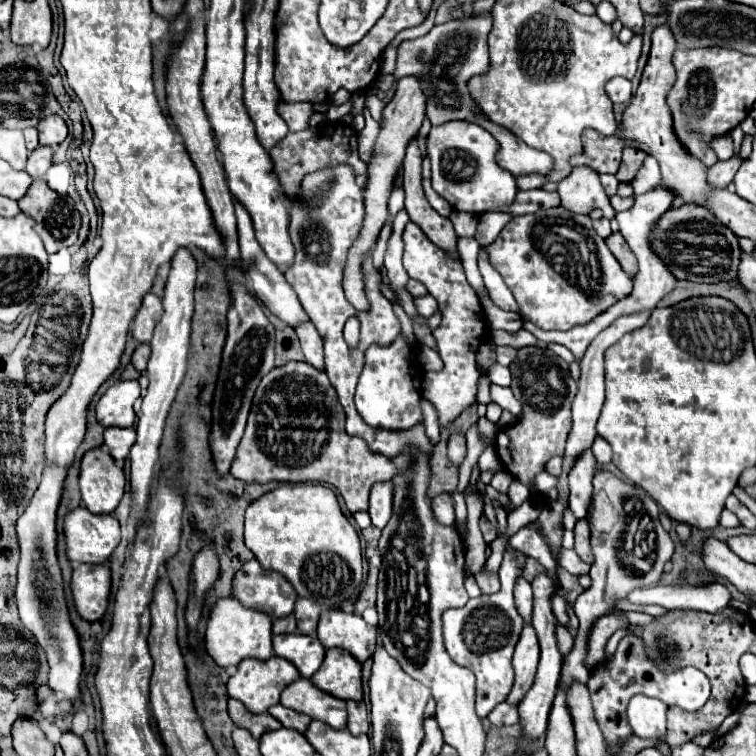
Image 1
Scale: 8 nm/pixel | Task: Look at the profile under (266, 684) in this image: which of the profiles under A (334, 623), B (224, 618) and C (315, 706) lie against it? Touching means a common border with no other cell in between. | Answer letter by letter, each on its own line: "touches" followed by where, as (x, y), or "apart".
A: apart
B: touches (255, 658)
C: touches (285, 688)

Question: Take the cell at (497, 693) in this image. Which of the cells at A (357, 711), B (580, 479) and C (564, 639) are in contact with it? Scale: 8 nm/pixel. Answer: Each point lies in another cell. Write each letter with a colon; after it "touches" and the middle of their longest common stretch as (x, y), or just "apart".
A: apart
B: apart
C: apart

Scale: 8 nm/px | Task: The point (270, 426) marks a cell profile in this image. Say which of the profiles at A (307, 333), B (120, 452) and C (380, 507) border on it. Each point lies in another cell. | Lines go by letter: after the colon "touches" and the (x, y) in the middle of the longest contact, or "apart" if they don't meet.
A: touches (314, 366)
B: apart
C: touches (371, 487)

